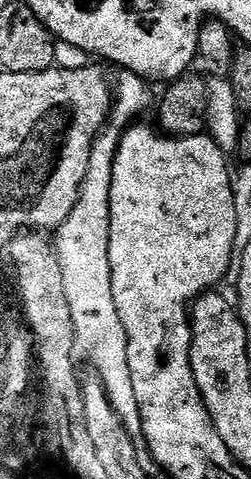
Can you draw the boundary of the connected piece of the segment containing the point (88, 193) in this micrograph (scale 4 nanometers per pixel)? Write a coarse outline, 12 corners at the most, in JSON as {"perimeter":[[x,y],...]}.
{"perimeter":[[113,81],[81,195],[53,244],[80,342],[130,437],[143,436],[113,303],[113,163],[152,86]]}

